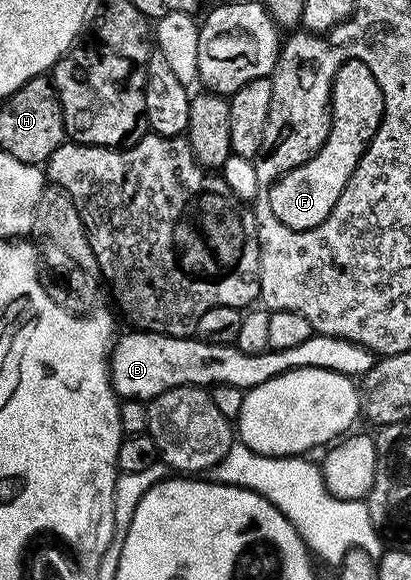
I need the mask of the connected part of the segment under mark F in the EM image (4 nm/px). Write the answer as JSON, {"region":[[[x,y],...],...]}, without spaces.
{"region":[[[360,59],[343,62],[332,82],[327,138],[306,163],[284,173],[270,187],[269,207],[285,227],[292,231],[310,231],[331,214],[367,144],[374,138],[383,110],[384,94],[370,66]]]}

